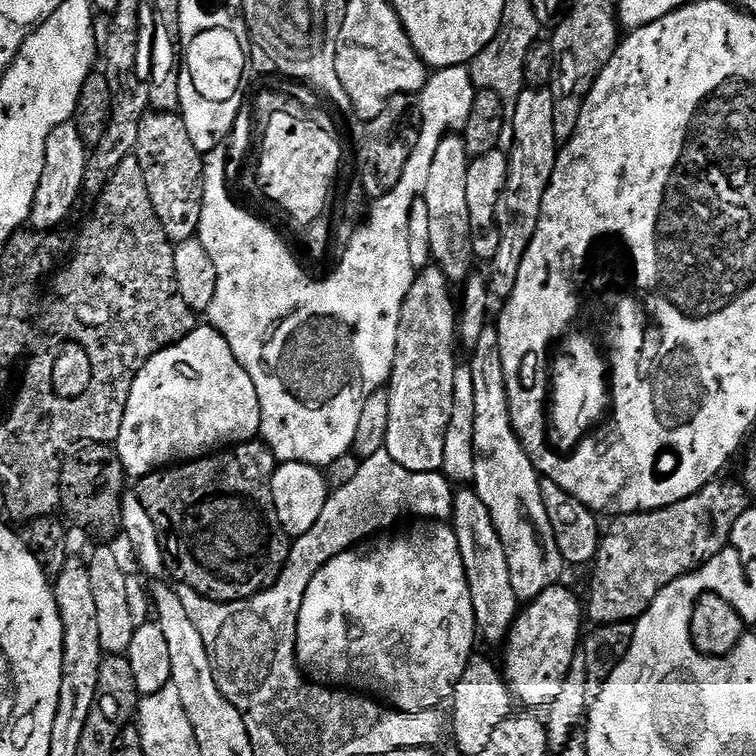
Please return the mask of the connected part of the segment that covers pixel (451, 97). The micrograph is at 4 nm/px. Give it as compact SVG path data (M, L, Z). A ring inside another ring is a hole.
M460 65L433 71L429 75L428 82L424 84L423 90L418 93L420 137L410 154L410 162L406 162L406 170L402 170L402 174L408 174L415 196L419 197L425 191L427 178L430 177L431 162L438 151L439 143L449 135L450 130L459 129L470 118L477 91L469 67Z

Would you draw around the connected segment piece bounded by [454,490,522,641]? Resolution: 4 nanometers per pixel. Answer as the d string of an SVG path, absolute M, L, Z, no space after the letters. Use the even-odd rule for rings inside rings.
M475 490L455 493L454 527L466 566L470 596L474 602L476 627L483 639L485 636L488 640L503 641L521 611L522 601L514 594L514 585L510 582L510 566L502 538L490 518L490 510L486 510L482 498Z

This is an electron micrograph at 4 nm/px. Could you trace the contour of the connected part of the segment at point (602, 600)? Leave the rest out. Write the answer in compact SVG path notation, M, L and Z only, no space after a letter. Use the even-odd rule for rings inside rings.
M717 478L702 490L690 494L690 498L682 498L682 502L674 502L665 508L656 508L653 512L629 512L615 517L612 525L607 525L600 541L600 548L591 565L592 581L588 584L588 600L586 596L586 616L593 625L613 624L627 620L635 622L647 612L656 596L670 582L678 577L694 572L701 564L706 564L723 548L729 547L732 539L734 522L750 506L750 492L743 483L735 484L732 480Z

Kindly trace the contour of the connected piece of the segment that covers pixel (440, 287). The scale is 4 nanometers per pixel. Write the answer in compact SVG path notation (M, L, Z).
M440 266L424 268L410 286L410 294L406 294L406 302L402 302L402 318L398 330L398 350L392 367L392 378L386 385L386 391L390 398L390 426L386 430L384 448L390 454L390 458L394 458L396 462L415 472L439 472L443 469L446 430L450 426L450 414L454 410L454 382L456 381L456 369L458 367L458 361L456 361L456 304L452 301L452 292L448 287L450 287L450 281Z

